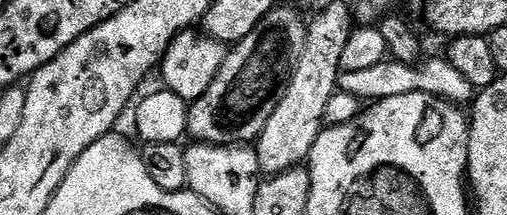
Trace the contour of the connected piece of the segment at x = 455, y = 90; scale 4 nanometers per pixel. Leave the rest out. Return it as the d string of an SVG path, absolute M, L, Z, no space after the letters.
M387 58L376 66L368 66L368 70L342 72L338 78L338 88L363 102L377 102L413 92L423 92L429 96L439 96L441 100L448 100L455 106L463 106L462 104L469 105L476 95L472 82L457 73L456 68L445 58L424 62L422 60L414 65Z

